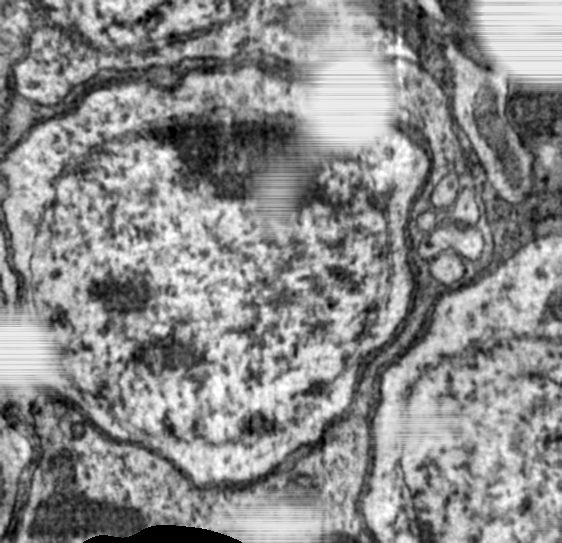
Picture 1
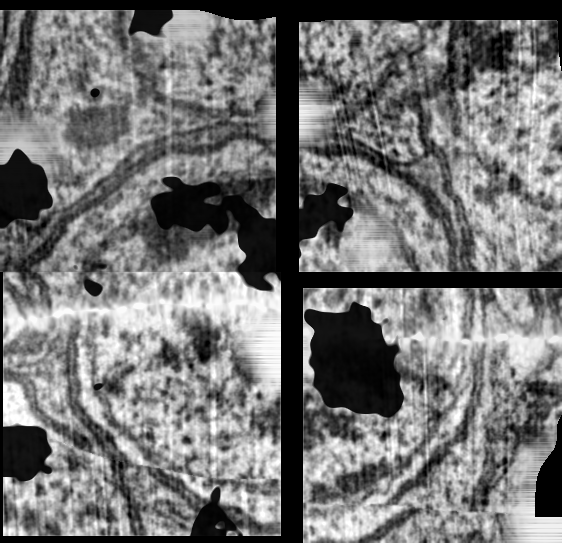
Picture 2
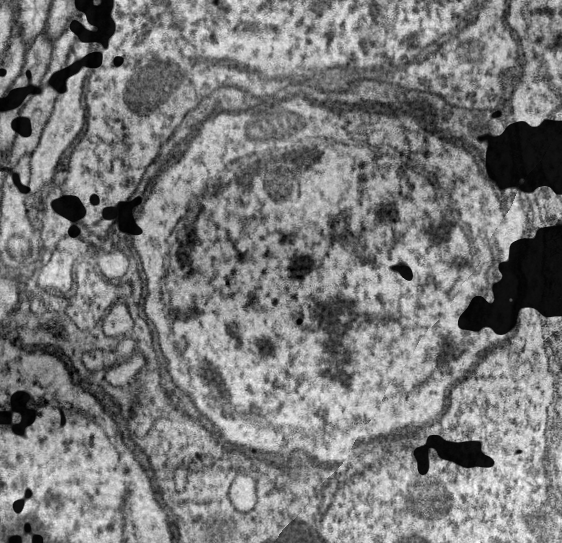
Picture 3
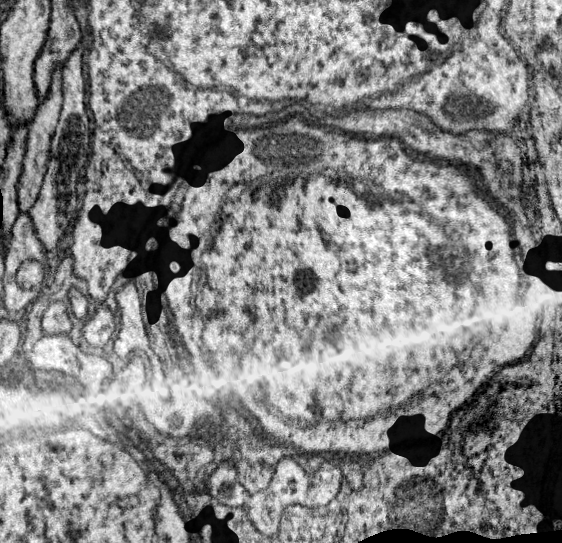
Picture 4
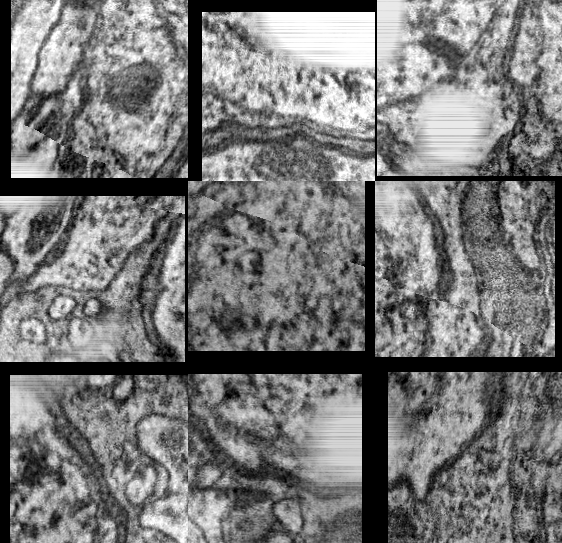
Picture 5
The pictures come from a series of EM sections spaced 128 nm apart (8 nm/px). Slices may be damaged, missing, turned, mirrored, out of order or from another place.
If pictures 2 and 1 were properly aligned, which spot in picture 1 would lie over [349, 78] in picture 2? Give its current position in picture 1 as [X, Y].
[75, 17]

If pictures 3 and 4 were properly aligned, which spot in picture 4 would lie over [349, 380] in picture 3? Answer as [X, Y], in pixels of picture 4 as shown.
[372, 379]

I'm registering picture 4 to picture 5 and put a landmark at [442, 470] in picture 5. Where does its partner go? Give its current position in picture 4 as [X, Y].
[469, 405]

